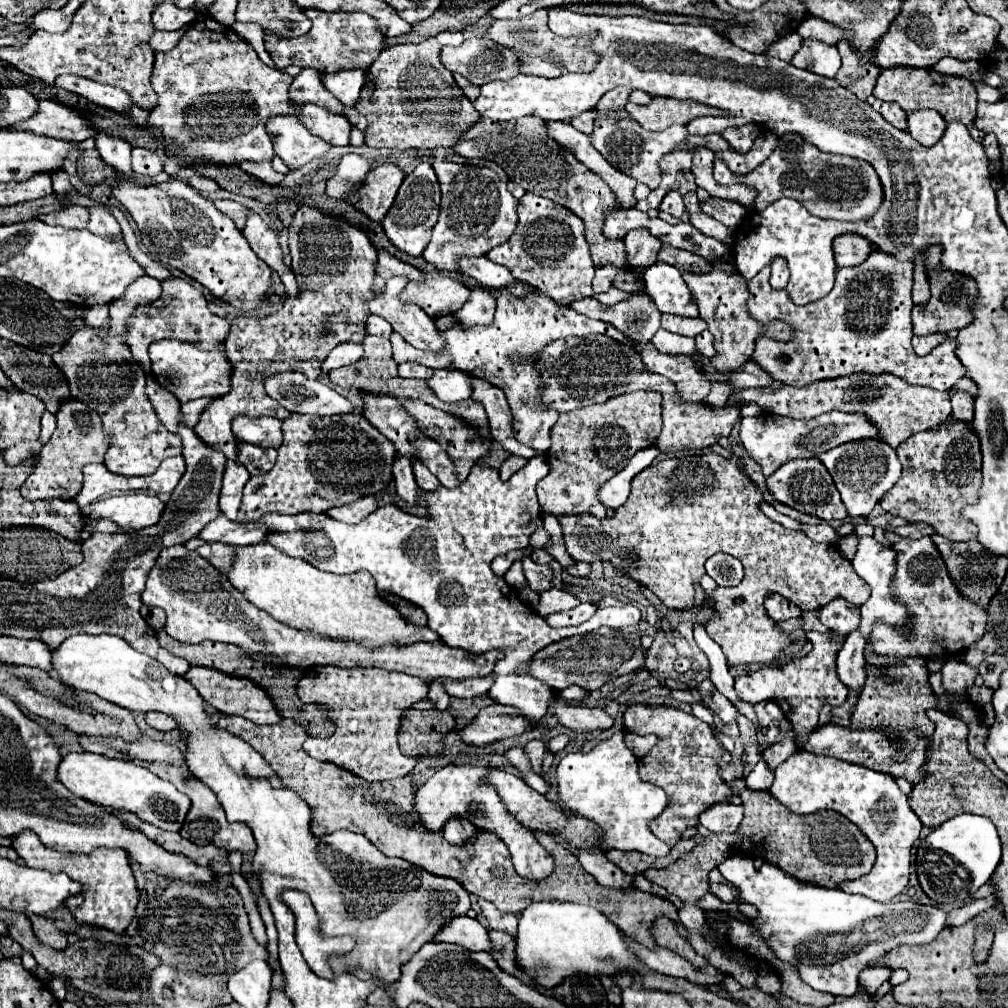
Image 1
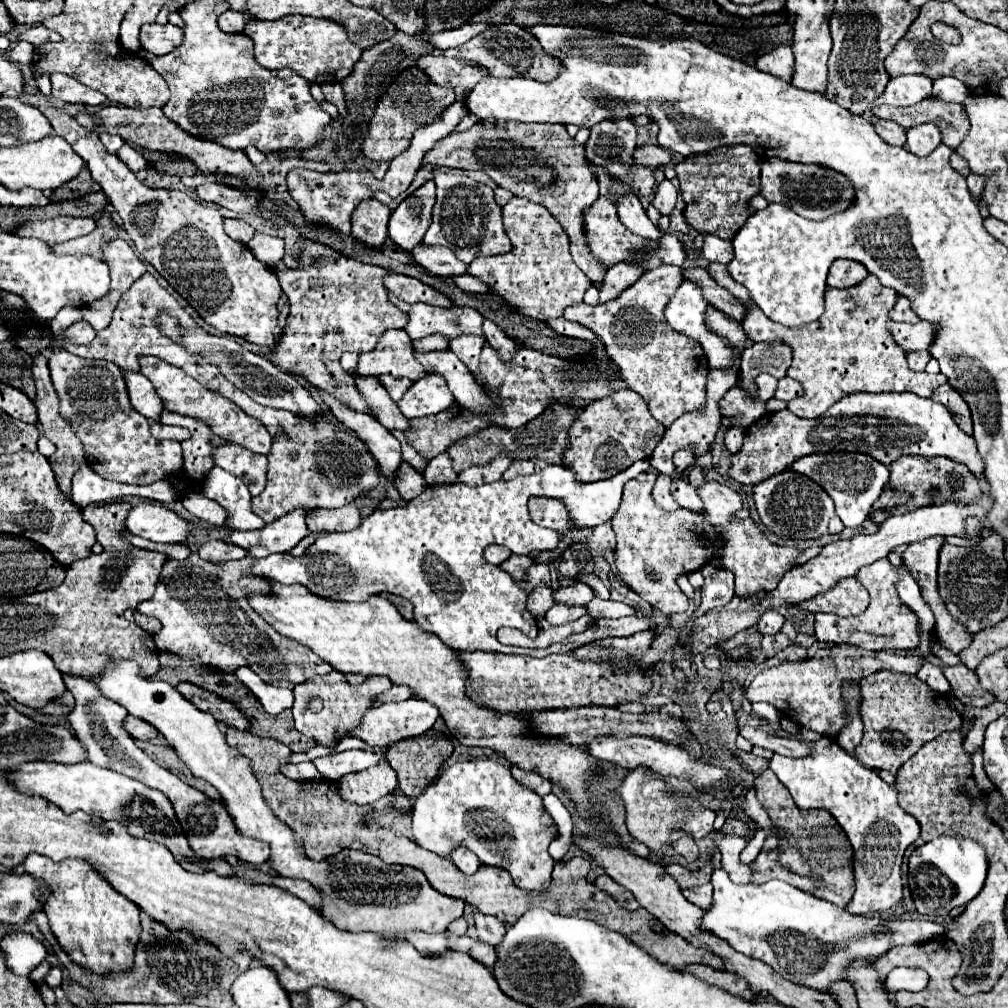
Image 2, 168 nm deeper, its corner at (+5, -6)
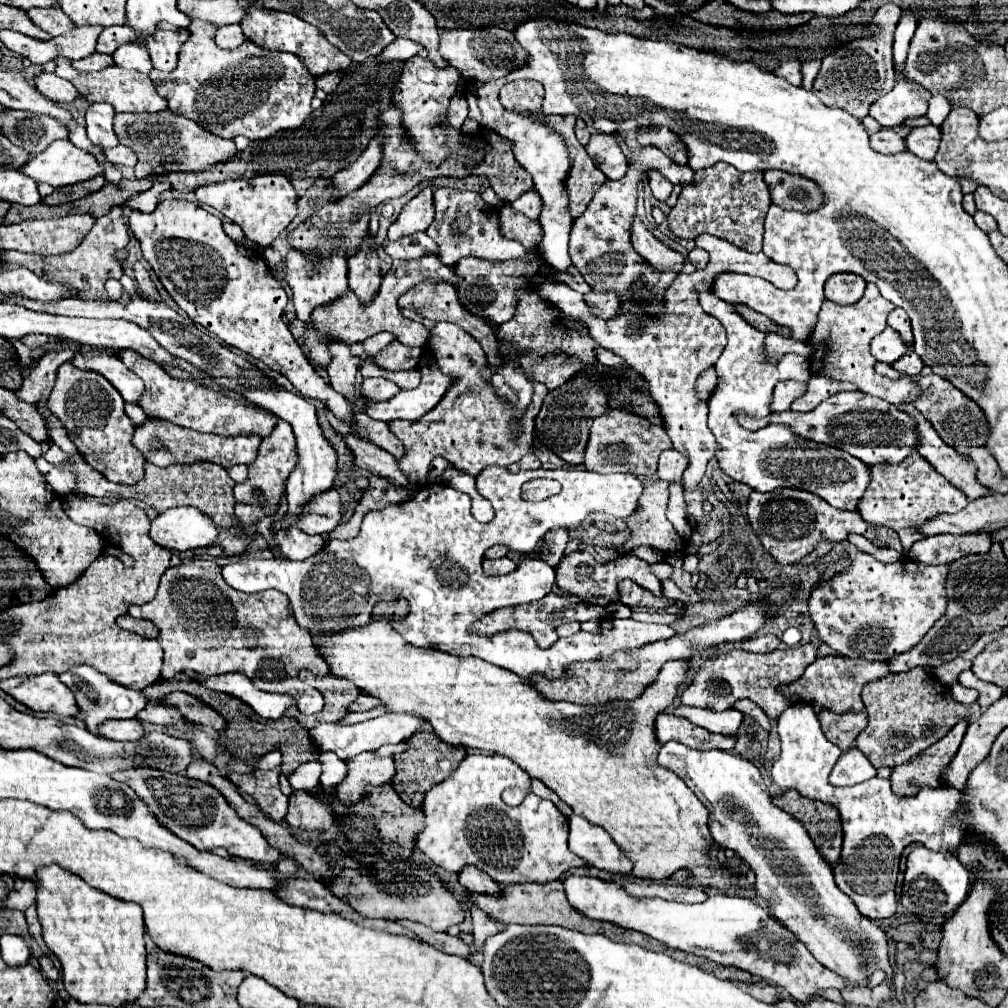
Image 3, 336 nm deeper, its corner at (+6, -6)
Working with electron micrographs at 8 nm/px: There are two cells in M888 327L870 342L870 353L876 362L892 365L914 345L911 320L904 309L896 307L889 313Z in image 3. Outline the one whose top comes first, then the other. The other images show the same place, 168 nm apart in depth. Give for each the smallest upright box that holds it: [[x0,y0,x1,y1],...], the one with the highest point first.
[[887,307,914,348],[870,327,909,366]]

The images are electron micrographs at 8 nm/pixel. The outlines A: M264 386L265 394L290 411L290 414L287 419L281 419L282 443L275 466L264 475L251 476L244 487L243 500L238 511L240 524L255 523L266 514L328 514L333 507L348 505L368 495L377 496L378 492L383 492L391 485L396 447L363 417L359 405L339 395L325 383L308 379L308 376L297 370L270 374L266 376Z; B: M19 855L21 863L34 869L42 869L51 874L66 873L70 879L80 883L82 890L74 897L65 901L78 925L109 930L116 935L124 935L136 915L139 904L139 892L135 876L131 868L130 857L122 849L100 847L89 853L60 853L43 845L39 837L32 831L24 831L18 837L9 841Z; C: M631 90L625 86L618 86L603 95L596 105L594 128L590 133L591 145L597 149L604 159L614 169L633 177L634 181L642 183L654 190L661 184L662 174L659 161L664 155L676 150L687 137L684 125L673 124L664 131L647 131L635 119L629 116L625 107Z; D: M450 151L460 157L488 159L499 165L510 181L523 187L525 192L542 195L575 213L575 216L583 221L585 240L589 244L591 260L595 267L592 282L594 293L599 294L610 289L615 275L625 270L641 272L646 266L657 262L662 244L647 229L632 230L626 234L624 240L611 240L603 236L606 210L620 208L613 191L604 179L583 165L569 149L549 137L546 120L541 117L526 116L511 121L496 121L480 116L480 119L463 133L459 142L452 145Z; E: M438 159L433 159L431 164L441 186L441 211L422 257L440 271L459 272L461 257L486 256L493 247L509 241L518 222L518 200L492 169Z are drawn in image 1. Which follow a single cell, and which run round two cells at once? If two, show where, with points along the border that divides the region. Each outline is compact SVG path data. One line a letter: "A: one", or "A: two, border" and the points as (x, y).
A: two, border (359, 412), (345, 412), (325, 416), (299, 412), (290, 413)
B: one
C: one
D: two, border (624, 240), (625, 263), (630, 269)
E: one

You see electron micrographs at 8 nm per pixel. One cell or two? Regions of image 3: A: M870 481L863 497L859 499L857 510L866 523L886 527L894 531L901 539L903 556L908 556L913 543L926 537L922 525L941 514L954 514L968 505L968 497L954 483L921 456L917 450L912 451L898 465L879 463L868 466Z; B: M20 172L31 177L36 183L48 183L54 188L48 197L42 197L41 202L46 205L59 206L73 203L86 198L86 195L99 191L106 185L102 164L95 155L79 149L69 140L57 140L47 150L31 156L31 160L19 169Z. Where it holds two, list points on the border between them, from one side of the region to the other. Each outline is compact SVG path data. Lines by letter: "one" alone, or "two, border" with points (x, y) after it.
A: one
B: two, border (103, 176), (97, 175), (80, 182), (54, 188)

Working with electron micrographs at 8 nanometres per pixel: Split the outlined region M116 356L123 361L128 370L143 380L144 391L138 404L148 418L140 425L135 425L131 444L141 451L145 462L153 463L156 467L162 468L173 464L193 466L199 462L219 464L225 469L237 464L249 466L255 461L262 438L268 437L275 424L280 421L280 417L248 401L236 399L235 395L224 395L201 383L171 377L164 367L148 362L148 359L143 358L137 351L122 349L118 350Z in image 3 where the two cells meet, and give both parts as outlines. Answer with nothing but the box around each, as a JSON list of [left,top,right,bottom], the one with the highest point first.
[[116,349,280,438],[131,418,262,469]]

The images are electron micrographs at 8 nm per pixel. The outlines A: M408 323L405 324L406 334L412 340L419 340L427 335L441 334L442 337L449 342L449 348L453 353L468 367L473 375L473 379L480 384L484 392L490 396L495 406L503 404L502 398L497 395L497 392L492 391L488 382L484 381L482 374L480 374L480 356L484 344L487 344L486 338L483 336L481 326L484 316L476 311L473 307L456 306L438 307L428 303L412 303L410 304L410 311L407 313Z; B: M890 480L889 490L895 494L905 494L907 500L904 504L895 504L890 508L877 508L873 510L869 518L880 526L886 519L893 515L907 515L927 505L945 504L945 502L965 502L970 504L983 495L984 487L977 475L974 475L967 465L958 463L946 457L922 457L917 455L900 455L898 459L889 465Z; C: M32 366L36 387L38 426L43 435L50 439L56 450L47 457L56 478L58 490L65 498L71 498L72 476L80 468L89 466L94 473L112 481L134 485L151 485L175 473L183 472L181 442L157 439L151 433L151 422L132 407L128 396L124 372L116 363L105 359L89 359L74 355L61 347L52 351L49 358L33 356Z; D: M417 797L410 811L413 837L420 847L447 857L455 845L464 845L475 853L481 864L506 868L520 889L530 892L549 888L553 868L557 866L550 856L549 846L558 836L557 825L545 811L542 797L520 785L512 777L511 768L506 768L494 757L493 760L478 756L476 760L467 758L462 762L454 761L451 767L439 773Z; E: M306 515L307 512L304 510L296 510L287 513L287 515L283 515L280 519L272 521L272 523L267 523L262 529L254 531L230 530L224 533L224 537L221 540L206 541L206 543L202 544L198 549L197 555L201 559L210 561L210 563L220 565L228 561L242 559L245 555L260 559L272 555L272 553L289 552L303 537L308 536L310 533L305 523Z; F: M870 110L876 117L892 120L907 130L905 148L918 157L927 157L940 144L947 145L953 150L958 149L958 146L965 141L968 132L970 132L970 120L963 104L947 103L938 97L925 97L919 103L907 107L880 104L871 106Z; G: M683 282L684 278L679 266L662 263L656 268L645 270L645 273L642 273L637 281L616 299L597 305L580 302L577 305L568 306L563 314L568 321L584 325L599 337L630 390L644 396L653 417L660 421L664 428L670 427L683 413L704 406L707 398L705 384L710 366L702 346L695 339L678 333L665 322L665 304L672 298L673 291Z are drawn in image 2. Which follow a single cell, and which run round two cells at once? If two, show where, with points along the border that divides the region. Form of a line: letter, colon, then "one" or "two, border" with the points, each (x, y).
A: two, border (482, 335), (465, 333), (457, 335), (448, 341)
B: one
C: two, border (47, 358), (51, 383), (59, 399), (59, 412), (70, 423), (80, 441), (87, 465)
D: one
E: two, border (221, 540), (239, 546), (247, 554)
F: two, border (906, 129), (922, 122), (931, 122), (939, 130), (942, 143)
G: one

